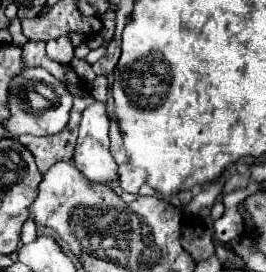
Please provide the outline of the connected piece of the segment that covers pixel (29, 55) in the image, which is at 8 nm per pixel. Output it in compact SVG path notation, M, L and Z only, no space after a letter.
M29 40L25 46L23 46L23 60L27 66L41 66L45 70L49 70L55 78L59 78L61 82L65 82L65 70L59 62L51 60L47 54L45 54L45 42L33 42Z

